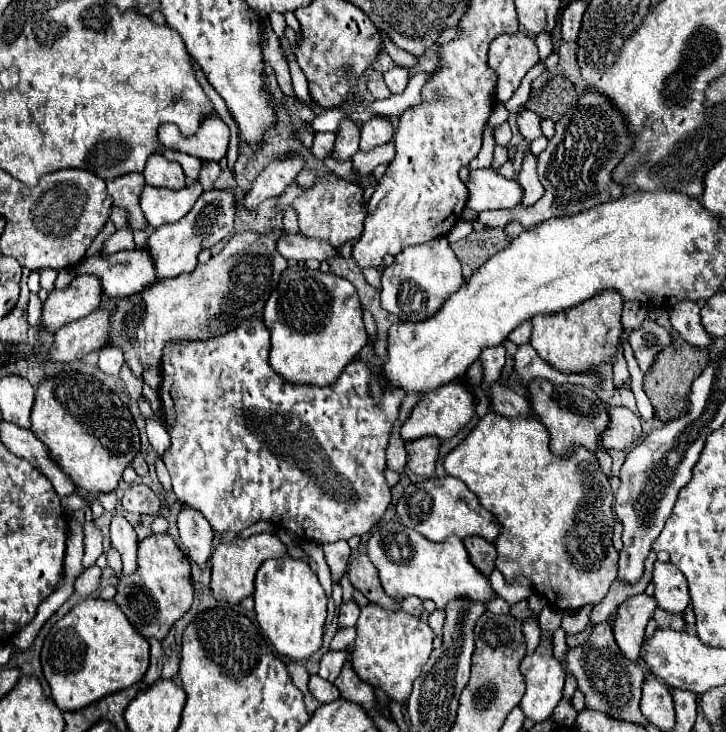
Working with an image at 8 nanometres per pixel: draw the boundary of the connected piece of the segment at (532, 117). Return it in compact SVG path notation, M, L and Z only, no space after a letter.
M521 110L517 114L517 128L519 128L519 134L523 136L523 140L527 144L531 144L535 138L541 136L541 118L529 110Z

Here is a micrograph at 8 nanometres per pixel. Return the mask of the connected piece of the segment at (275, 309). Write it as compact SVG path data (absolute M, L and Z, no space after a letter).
M289 266L269 296L263 322L271 334L271 368L289 384L313 384L313 386L329 386L333 384L341 370L359 354L359 350L367 344L367 332L361 320L361 304L357 300L355 286L345 278L339 278L331 272L311 270L307 266Z

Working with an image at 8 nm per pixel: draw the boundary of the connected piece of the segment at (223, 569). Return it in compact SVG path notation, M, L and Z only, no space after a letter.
M253 534L249 538L233 538L221 542L211 554L211 590L215 600L239 604L243 598L253 594L253 580L259 566L269 558L285 556L285 544L273 534Z

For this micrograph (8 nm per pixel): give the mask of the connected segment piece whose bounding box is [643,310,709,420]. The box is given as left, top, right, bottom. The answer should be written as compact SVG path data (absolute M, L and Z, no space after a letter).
M657 310L657 312L649 312L649 318L659 322L663 328L667 328L673 336L671 344L667 348L663 348L657 354L657 360L653 364L653 368L649 370L649 374L645 376L645 384L643 390L649 396L655 412L659 414L661 420L673 420L673 416L677 416L677 412L681 412L681 404L685 404L685 396L689 396L689 386L693 384L693 380L705 370L705 366L709 364L709 350L705 348L695 348L687 342L683 342L683 338L677 334L677 330L671 326L667 312Z

